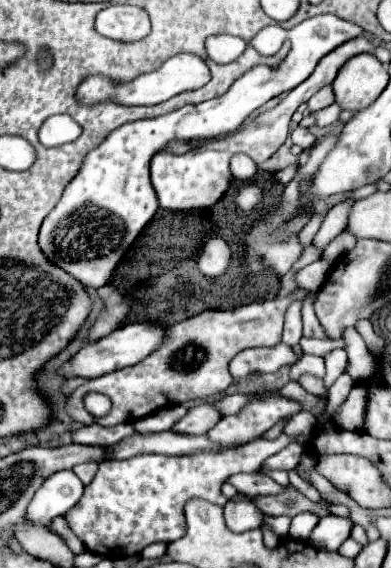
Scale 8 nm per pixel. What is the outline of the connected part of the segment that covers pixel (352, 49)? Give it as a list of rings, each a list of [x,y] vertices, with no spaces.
[[[363,36],[353,38],[351,42],[345,42],[343,46],[339,46],[339,50],[331,50],[331,54],[321,58],[317,68],[313,70],[313,74],[305,82],[301,82],[297,88],[293,88],[285,96],[285,100],[281,100],[275,108],[267,110],[265,114],[257,116],[245,128],[241,128],[229,136],[215,138],[207,144],[201,144],[199,148],[195,148],[187,154],[181,154],[181,156],[169,154],[169,152],[155,154],[151,160],[151,182],[153,182],[153,188],[157,192],[161,208],[165,208],[165,210],[197,210],[197,208],[213,206],[229,190],[229,186],[233,182],[233,174],[229,170],[229,160],[235,154],[239,154],[239,152],[249,154],[249,158],[253,158],[257,164],[271,158],[275,154],[275,150],[285,142],[285,138],[289,134],[289,120],[291,120],[293,112],[297,110],[297,106],[307,102],[323,86],[331,84],[335,80],[339,68],[349,58],[353,58],[361,52],[373,52],[373,50],[375,50],[375,44],[369,42],[367,38],[363,38]]]

